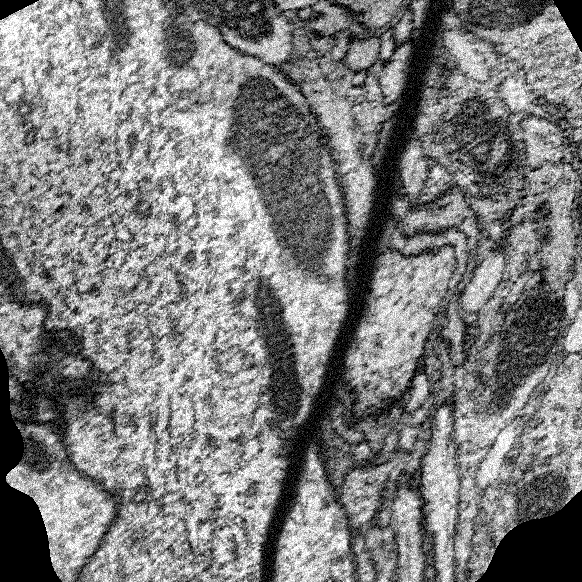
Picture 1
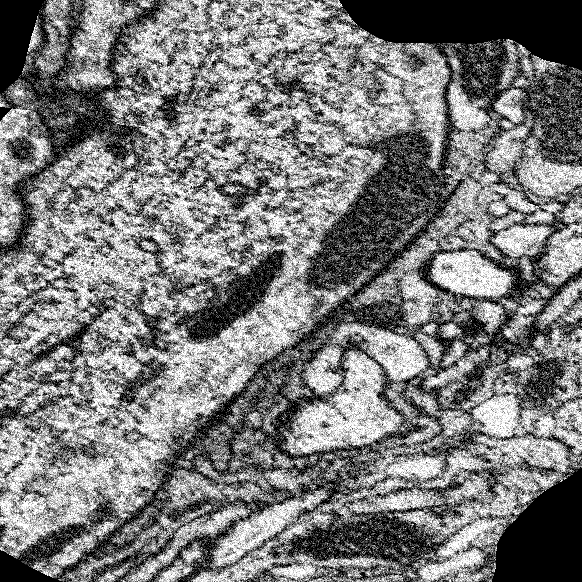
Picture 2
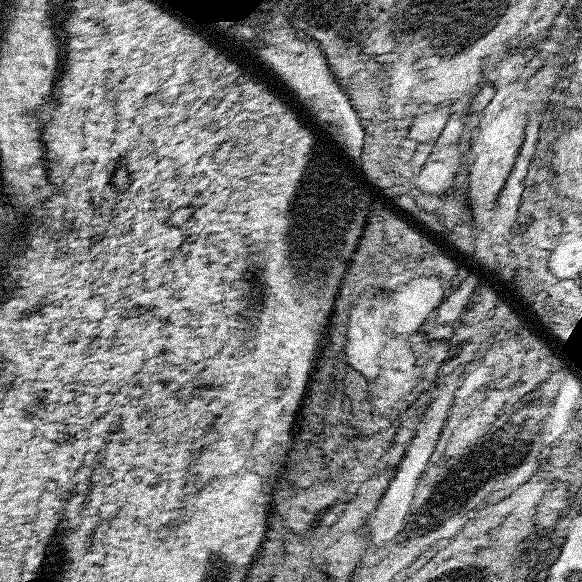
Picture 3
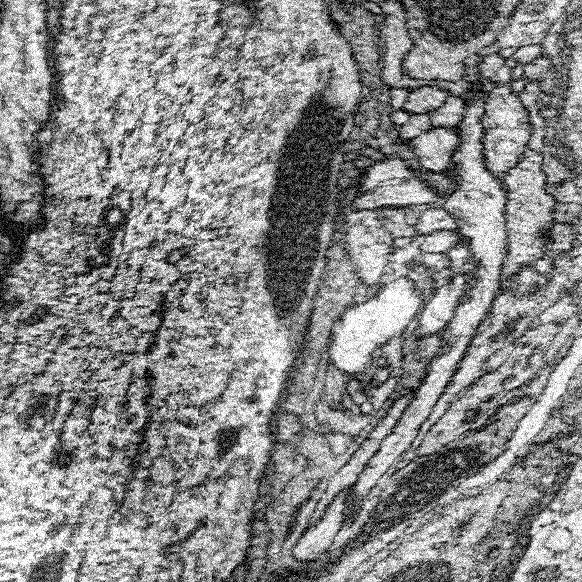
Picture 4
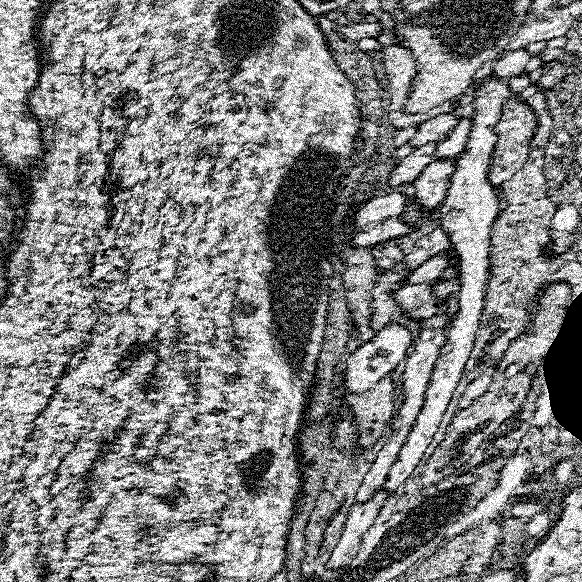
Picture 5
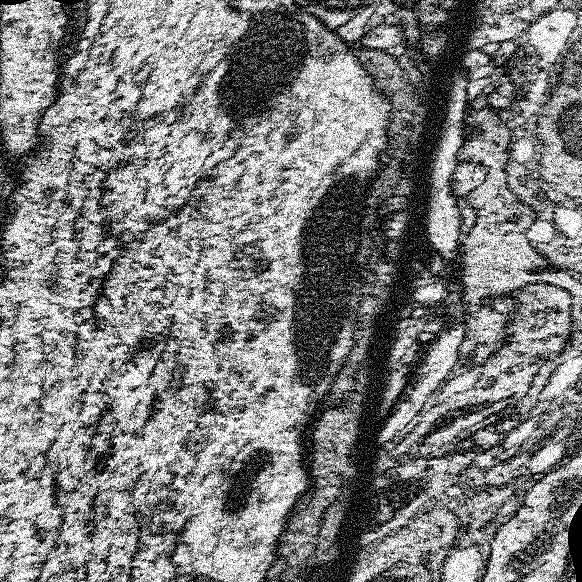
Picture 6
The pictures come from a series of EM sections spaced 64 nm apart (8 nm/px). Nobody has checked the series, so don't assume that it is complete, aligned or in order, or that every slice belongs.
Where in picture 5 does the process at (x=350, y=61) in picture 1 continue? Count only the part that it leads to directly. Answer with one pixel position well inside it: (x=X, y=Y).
(x=434, y=130)

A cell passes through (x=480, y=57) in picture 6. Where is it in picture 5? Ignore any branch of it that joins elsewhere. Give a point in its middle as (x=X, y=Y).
(x=512, y=66)

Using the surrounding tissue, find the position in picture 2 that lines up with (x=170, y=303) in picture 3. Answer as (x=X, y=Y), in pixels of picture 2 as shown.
(x=175, y=259)

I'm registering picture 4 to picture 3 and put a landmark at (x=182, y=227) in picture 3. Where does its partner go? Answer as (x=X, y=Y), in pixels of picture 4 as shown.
(x=178, y=264)

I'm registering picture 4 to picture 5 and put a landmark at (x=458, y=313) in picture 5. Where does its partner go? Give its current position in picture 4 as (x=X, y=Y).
(x=468, y=291)

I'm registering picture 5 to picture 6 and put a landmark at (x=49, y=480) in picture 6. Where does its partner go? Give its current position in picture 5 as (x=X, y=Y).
(x=18, y=465)

